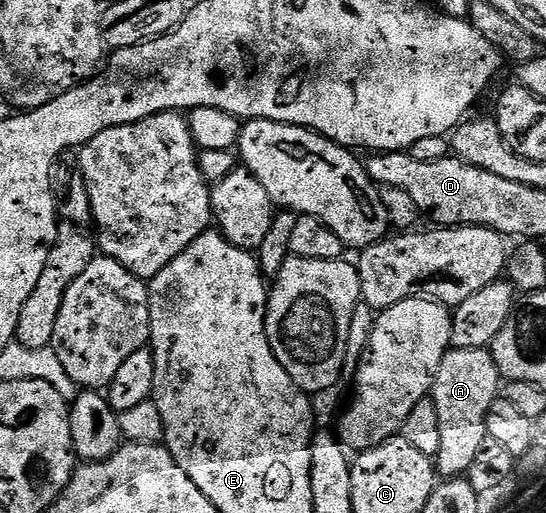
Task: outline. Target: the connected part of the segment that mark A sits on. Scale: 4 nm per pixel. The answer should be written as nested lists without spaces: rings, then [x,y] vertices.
[[[451,348],[447,351],[441,366],[435,371],[435,383],[429,393],[437,406],[437,418],[441,418],[441,450],[433,457],[440,477],[466,477],[481,442],[488,439],[489,406],[493,406],[500,392],[501,377],[487,348]]]

